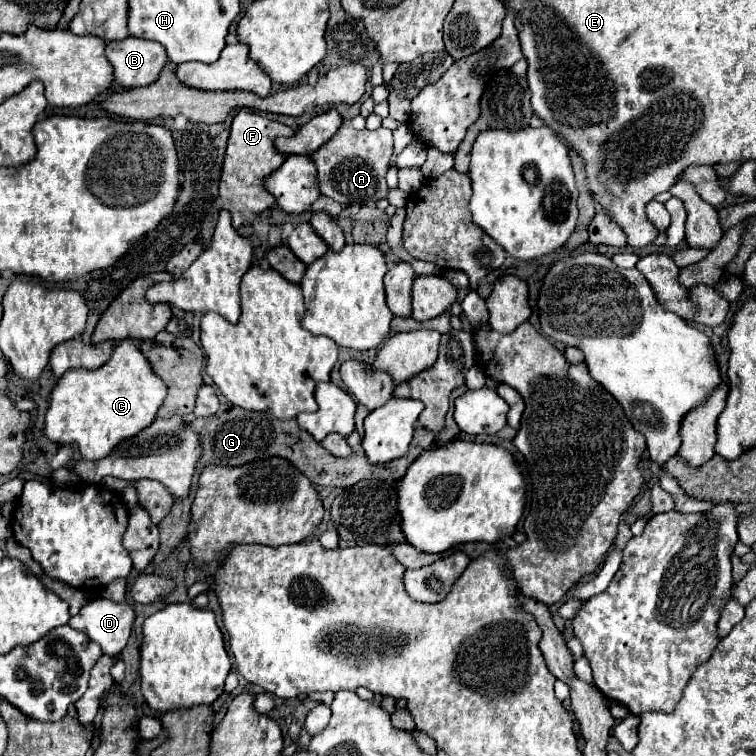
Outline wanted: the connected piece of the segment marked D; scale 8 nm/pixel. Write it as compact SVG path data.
M95 599L83 605L81 611L69 619L69 625L99 643L105 655L119 655L131 635L133 619L135 611L127 601L113 603L109 599Z

